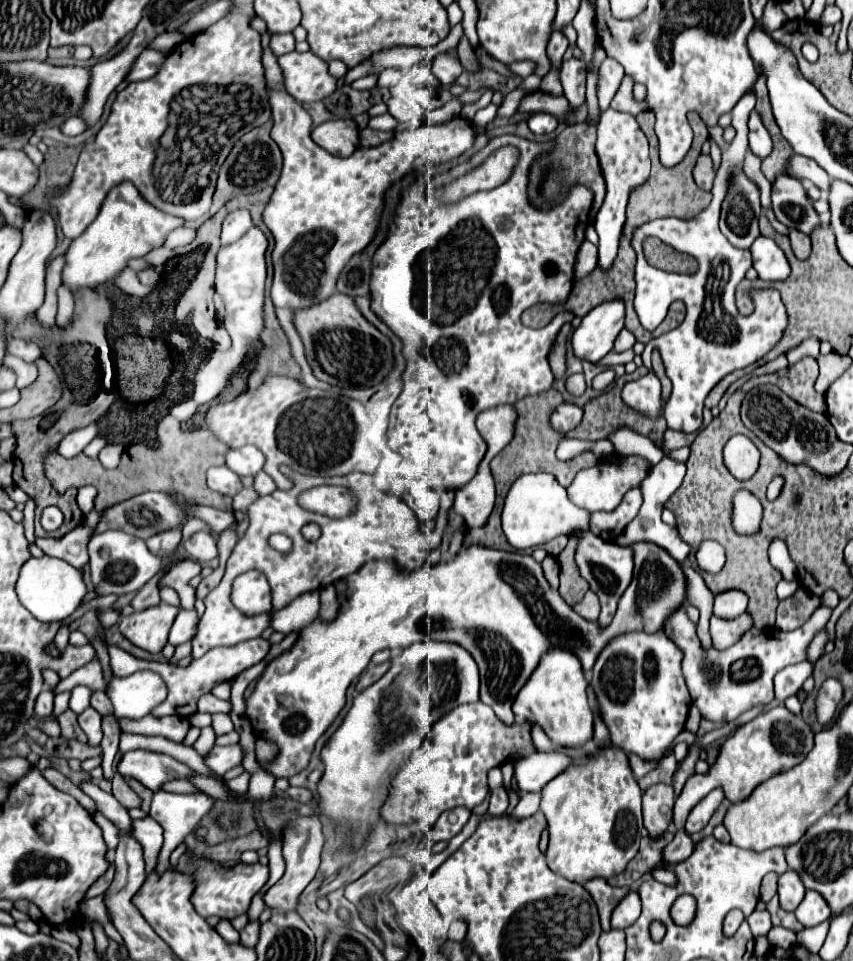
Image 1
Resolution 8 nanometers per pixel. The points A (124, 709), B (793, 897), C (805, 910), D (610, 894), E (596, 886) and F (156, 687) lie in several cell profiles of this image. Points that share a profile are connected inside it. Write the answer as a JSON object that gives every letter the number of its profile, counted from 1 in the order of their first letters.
{"A":1,"B":2,"C":3,"D":4,"E":4,"F":1}

